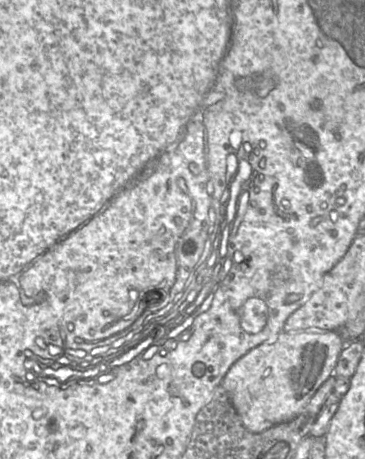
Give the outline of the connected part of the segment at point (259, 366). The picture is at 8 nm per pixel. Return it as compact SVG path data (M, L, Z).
M341 330L281 332L237 360L223 378L222 386L244 427L250 432L260 433L298 416L320 386L333 375L340 353L345 346L346 342Z

